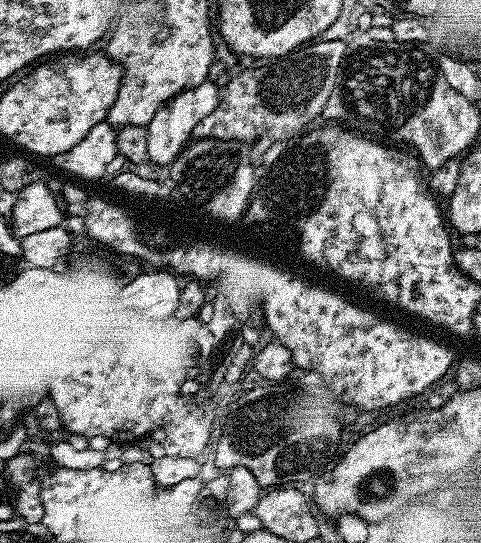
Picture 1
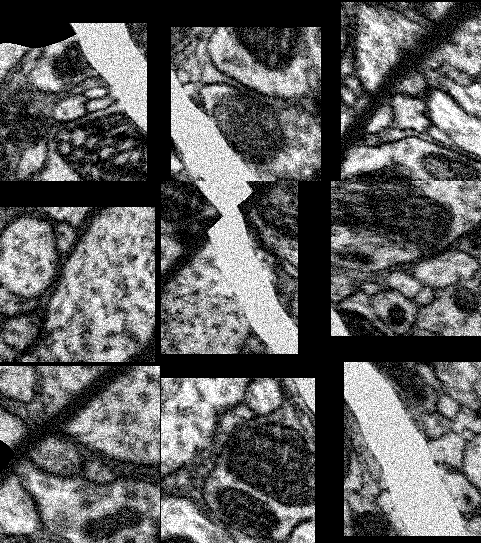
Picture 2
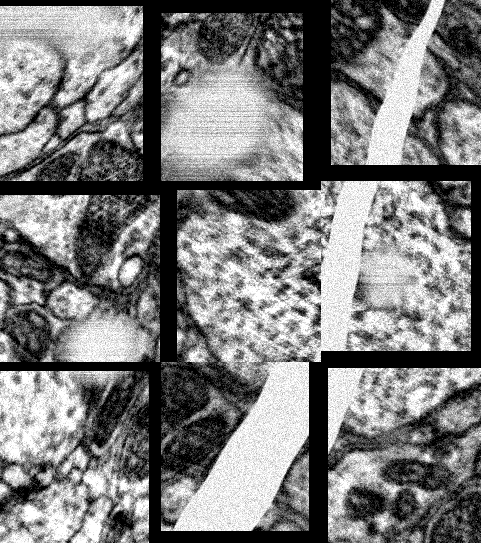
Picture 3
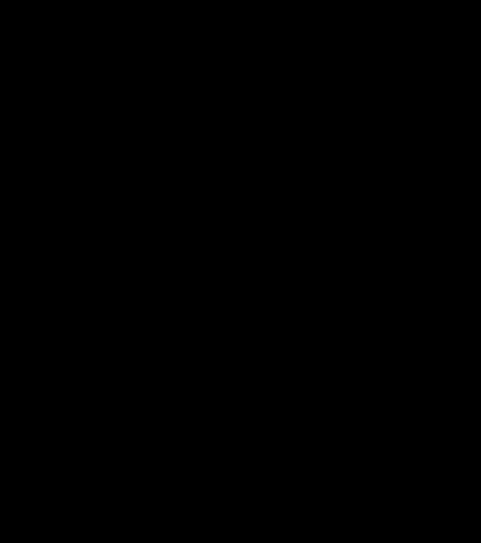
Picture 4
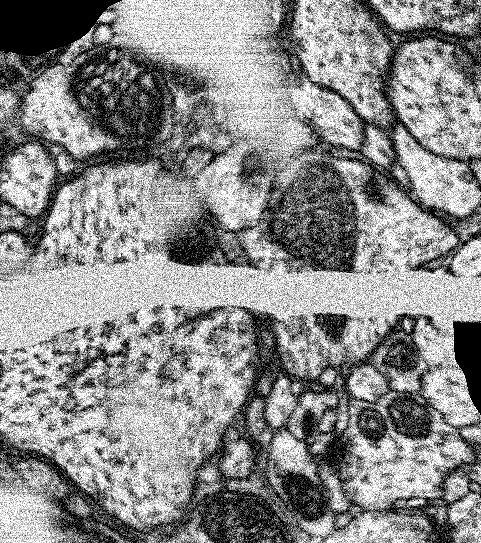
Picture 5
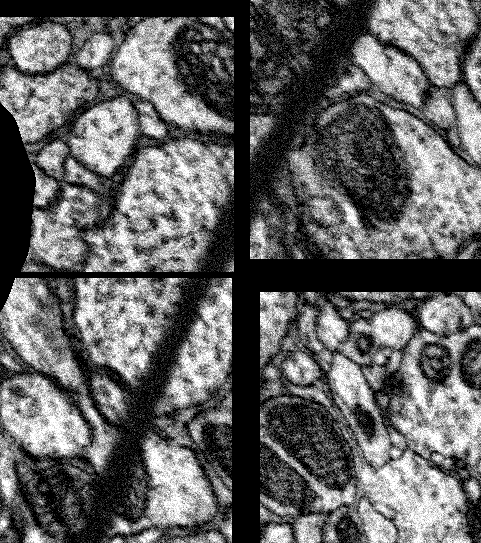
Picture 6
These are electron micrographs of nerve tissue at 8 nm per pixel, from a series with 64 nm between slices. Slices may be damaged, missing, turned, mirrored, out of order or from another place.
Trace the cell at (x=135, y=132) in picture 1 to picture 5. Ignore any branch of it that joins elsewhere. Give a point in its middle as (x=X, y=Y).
(x=379, y=146)

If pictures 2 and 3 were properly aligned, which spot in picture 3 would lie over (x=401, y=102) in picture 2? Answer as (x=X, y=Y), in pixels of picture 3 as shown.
(x=84, y=102)

